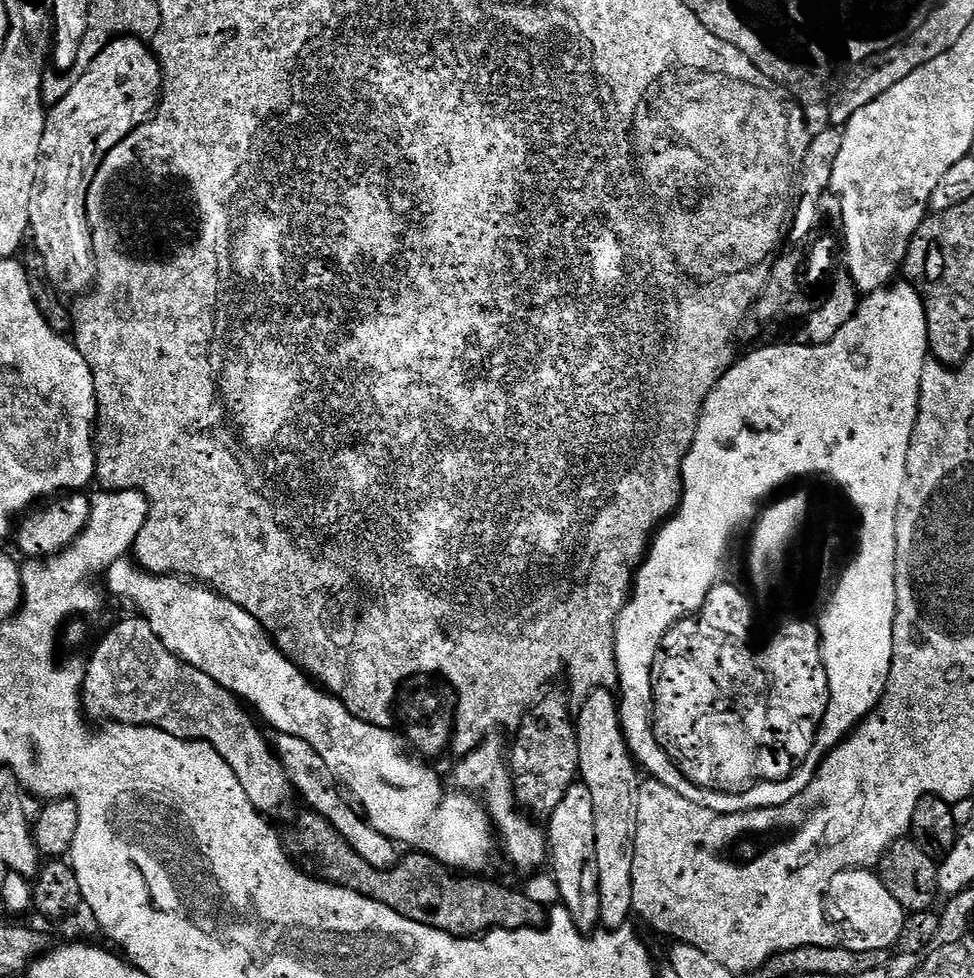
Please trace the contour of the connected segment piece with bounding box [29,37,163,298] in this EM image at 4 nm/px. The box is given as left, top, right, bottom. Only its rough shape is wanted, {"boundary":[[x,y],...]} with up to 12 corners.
{"boundary":[[105,43],[45,115],[29,224],[52,287],[96,282],[89,188],[152,118],[159,57]]}

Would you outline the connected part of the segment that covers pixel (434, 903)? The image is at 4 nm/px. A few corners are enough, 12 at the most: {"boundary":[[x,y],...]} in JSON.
{"boundary":[[317,812],[283,833],[319,880],[460,939],[541,928],[520,890],[419,850],[371,866]]}

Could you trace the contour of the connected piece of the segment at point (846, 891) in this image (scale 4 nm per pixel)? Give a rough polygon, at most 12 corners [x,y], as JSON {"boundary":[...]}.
{"boundary":[[875,871],[832,879],[829,921],[852,952],[891,949],[906,915]]}

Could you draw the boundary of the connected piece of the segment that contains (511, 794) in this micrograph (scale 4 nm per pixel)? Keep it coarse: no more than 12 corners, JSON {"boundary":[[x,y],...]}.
{"boundary":[[489,736],[456,768],[482,797],[518,871],[549,863],[548,833],[517,804],[506,744]]}

